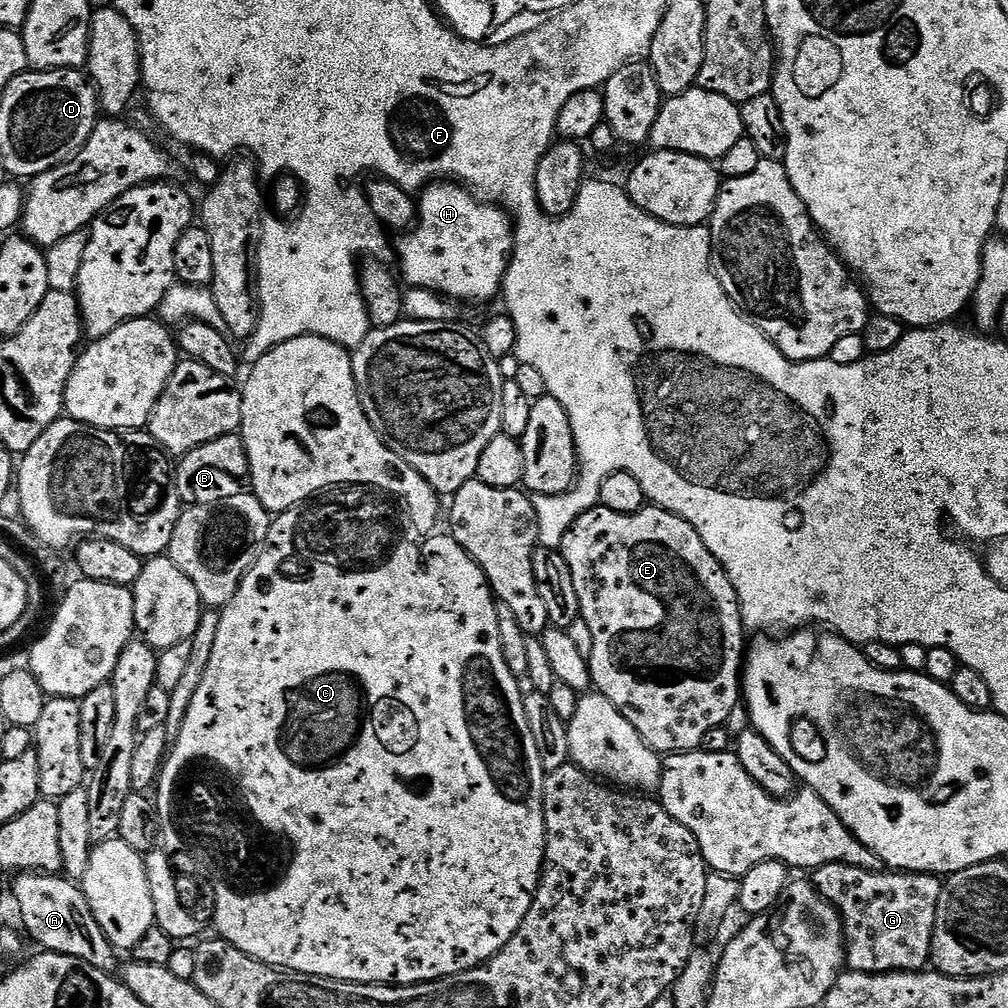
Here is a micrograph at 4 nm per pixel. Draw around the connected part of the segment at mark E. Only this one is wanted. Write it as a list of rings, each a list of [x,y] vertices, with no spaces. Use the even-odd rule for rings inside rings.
[[[599,506],[591,508],[582,518],[575,520],[558,551],[566,558],[566,566],[574,574],[574,590],[578,594],[580,603],[580,619],[590,626],[590,634],[596,639],[594,654],[590,654],[588,665],[592,675],[592,688],[599,695],[609,700],[616,709],[638,730],[638,734],[644,739],[657,754],[671,754],[674,752],[694,752],[703,745],[706,734],[715,728],[723,728],[732,719],[733,710],[742,700],[742,665],[746,659],[746,629],[744,620],[740,617],[740,603],[738,594],[726,574],[726,570],[706,550],[706,542],[698,538],[698,530],[690,526],[682,518],[674,513],[667,512],[665,508],[645,506],[634,514],[614,514],[614,510],[606,510]]]

